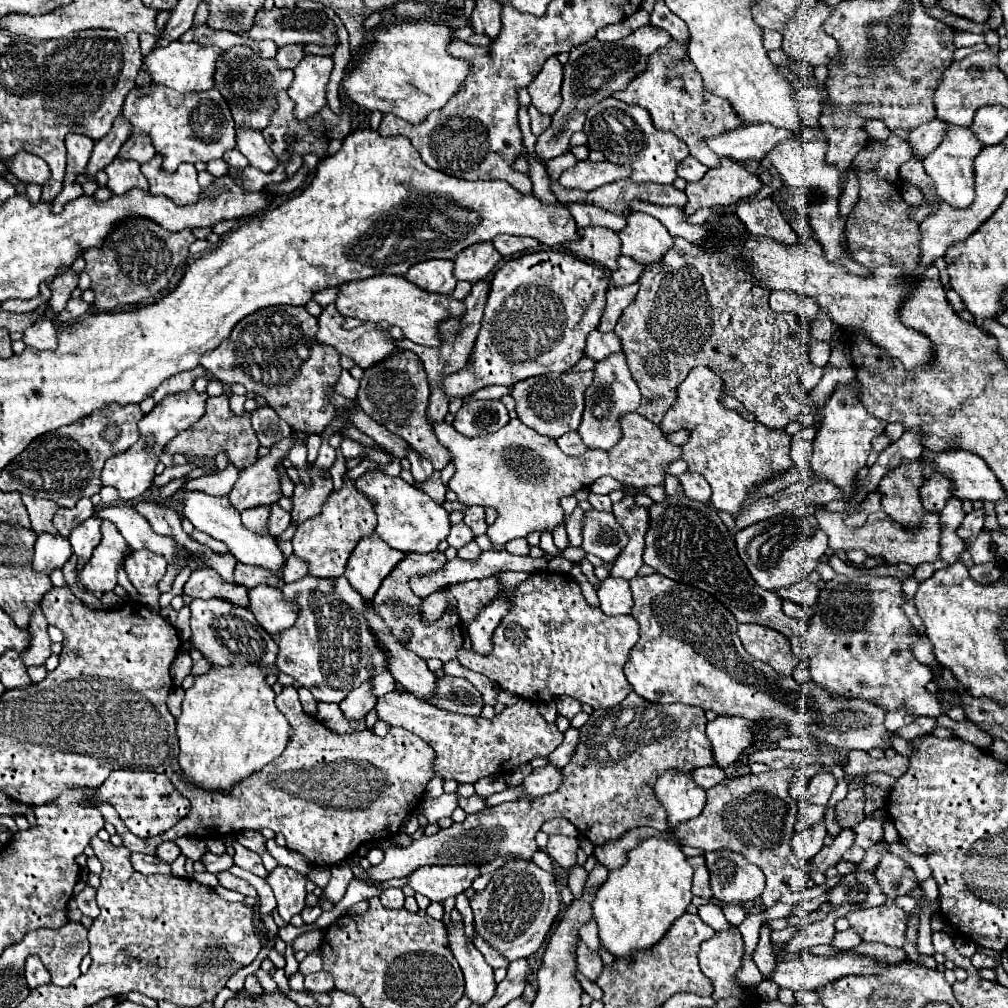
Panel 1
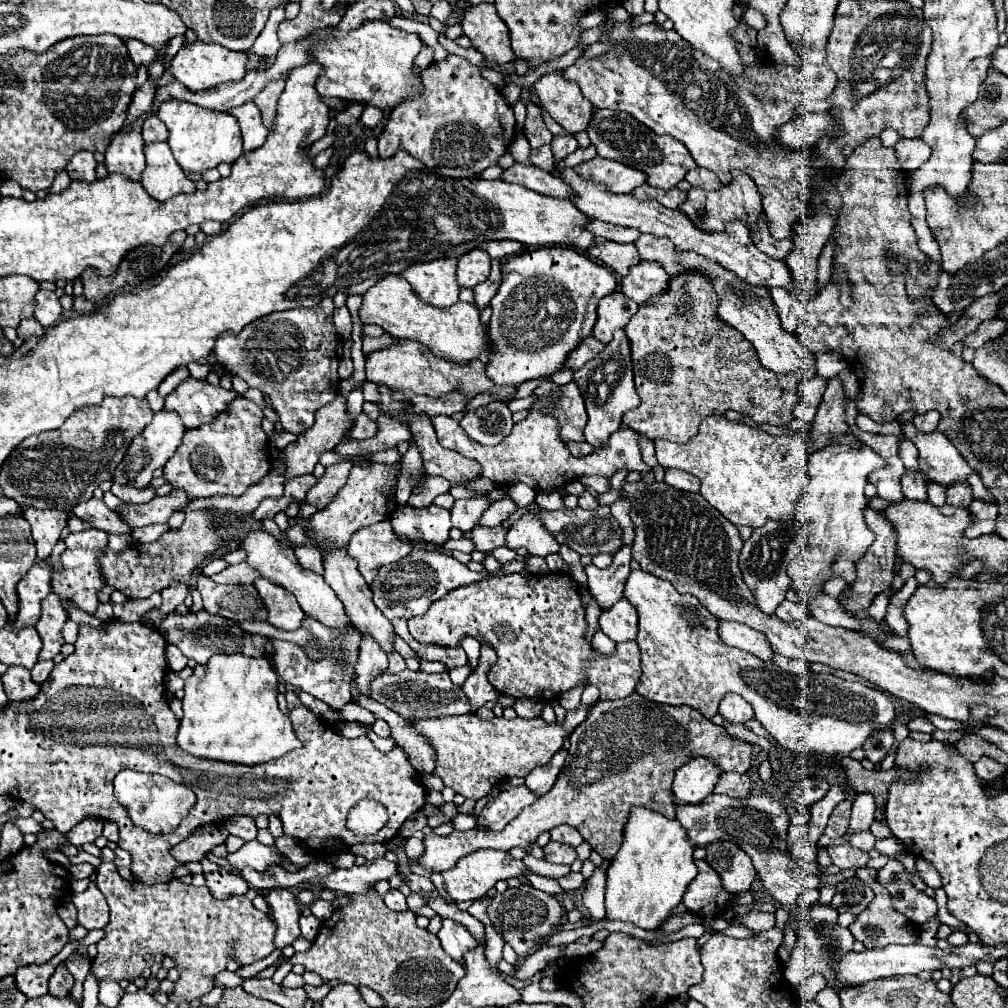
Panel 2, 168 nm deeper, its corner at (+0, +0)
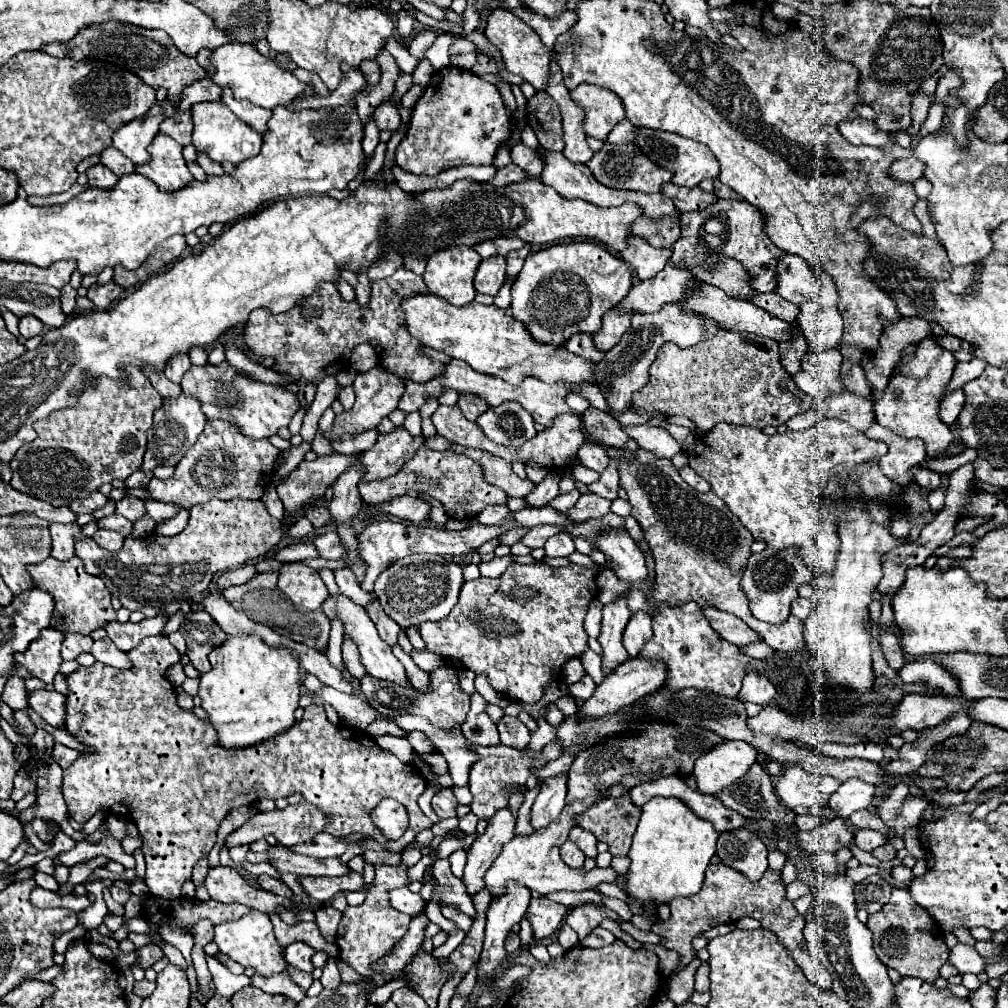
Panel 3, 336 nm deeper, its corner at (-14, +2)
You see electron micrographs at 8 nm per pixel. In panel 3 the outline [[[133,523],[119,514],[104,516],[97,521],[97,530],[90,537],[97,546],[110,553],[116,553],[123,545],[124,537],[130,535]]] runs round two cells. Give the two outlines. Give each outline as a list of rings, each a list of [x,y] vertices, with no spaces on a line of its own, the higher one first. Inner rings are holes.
[[[115,513],[104,516],[97,521],[97,529],[113,530],[113,532],[118,532],[118,534],[122,534],[125,537],[130,535],[132,527],[133,523],[130,523],[129,520]]]
[[[97,529],[90,537],[104,551],[116,553],[122,547],[125,536],[118,534],[118,532],[113,532],[113,530]]]

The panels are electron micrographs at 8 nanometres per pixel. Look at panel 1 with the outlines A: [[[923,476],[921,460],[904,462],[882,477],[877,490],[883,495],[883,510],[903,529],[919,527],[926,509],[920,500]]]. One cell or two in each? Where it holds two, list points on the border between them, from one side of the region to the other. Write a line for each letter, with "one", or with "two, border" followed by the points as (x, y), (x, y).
A: one

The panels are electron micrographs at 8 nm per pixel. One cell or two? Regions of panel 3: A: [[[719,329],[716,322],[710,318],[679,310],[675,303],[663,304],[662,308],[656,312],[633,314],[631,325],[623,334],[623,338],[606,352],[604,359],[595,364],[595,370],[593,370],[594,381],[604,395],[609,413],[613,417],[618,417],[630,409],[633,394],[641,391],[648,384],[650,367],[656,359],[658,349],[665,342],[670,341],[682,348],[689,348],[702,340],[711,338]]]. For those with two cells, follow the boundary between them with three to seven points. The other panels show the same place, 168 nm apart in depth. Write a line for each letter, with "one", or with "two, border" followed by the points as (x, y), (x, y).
A: one

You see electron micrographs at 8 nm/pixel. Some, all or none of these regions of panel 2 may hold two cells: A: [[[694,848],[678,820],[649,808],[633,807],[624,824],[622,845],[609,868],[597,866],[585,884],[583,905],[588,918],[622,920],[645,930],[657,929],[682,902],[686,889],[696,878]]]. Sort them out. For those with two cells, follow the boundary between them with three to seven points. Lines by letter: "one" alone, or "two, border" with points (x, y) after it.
A: two, border (607, 869), (604, 890), (606, 917)

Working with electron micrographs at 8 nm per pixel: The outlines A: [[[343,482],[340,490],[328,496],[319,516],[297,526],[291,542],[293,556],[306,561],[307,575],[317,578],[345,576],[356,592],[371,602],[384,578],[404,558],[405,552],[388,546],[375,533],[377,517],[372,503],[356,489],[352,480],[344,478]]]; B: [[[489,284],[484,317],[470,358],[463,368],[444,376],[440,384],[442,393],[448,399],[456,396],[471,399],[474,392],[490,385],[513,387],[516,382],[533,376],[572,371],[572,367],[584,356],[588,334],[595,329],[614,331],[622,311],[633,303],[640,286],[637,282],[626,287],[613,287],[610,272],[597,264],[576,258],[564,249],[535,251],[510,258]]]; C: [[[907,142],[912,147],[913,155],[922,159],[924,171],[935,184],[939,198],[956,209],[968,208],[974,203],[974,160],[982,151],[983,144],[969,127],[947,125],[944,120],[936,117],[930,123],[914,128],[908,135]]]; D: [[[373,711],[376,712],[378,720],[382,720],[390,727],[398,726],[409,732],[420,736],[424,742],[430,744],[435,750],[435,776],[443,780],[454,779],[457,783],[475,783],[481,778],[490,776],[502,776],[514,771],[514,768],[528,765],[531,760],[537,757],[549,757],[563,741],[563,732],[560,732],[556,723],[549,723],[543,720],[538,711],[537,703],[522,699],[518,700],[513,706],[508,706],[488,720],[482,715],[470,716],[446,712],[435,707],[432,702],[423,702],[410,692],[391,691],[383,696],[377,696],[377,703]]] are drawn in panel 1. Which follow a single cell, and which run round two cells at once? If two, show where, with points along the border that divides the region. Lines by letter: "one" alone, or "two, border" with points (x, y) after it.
A: two, border (374, 533), (365, 535), (355, 545), (347, 560), (344, 575)
B: two, border (611, 285), (604, 295), (604, 305), (597, 329)
C: two, border (947, 125), (939, 144), (923, 159)
D: one

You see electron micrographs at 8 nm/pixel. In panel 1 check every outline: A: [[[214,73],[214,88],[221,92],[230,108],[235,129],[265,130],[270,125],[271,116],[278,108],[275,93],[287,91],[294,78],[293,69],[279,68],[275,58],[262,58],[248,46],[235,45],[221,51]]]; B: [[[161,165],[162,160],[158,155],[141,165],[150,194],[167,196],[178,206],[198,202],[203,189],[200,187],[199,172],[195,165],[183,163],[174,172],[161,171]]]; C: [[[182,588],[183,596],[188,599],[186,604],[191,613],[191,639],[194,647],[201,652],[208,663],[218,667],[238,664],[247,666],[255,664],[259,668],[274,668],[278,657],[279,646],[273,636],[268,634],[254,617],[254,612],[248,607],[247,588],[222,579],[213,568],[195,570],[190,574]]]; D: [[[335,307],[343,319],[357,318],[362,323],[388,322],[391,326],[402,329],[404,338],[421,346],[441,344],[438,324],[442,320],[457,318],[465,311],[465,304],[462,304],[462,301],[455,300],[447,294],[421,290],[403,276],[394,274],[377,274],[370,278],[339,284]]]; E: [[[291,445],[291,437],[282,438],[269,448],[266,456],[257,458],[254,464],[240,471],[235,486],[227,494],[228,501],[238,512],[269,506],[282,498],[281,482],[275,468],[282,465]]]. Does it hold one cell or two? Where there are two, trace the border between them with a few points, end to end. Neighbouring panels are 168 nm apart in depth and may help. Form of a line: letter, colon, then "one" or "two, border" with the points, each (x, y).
A: one
B: one
C: two, border (188, 600), (191, 598), (208, 599), (216, 597), (227, 599), (239, 606), (247, 607)
D: one
E: one

